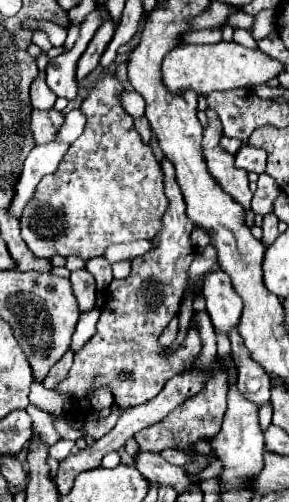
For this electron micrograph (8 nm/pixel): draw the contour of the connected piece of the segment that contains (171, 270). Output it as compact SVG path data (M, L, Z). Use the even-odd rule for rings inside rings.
M166 157L160 165L164 173L164 193L168 197L168 209L162 215L162 229L152 237L150 251L132 261L132 273L126 279L114 279L108 285L108 307L98 321L98 333L78 353L74 353L74 365L66 379L66 383L92 379L90 389L110 385L116 403L124 403L124 407L136 405L136 399L158 395L170 377L190 367L194 355L198 355L202 347L194 325L190 325L188 337L176 353L162 355L164 347L158 343L162 329L180 309L182 293L188 285L188 267L196 257L196 249L190 241L190 233L196 229L196 223L186 215L186 203L176 183L174 165ZM122 371L132 373L132 379L120 379Z

